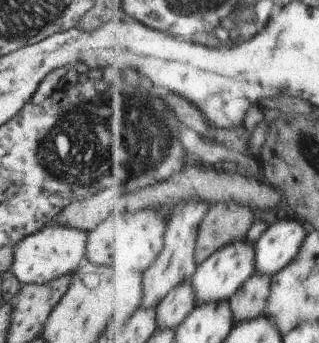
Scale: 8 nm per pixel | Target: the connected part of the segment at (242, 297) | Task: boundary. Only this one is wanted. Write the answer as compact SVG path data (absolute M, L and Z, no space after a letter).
M257 272L253 278L248 279L229 300L236 323L249 321L265 314L271 290L271 276Z

